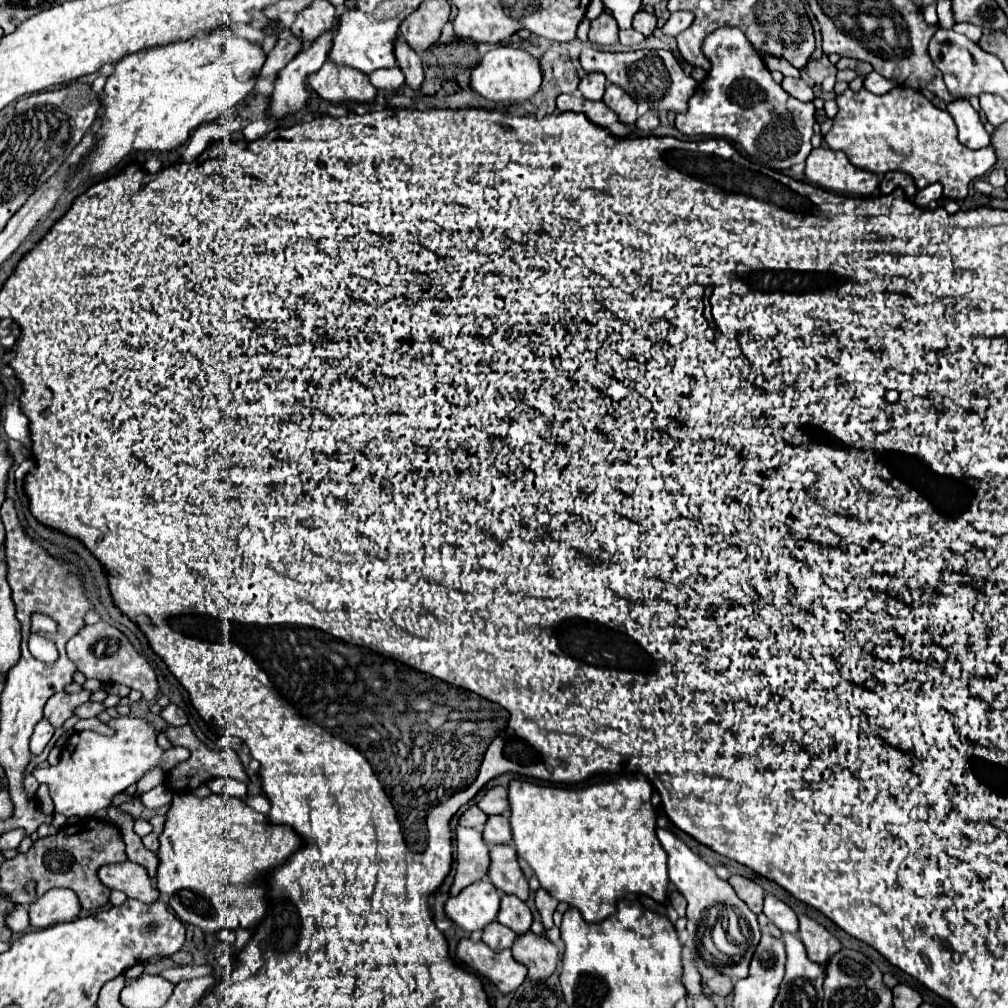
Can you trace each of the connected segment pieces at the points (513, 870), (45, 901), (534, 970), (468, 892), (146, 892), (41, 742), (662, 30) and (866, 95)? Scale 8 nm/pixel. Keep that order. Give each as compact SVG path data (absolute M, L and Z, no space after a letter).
M489 845L489 871L487 877L491 883L507 895L515 895L521 901L529 897L529 885L517 865L517 851L509 845Z
M51 889L29 909L31 925L37 929L45 929L63 921L75 921L79 919L79 913L81 903L71 889Z
M525 933L513 943L513 957L527 969L527 979L543 981L553 975L559 963L559 951L543 935Z
M477 881L465 887L459 895L449 897L445 915L463 931L481 931L495 921L501 903L501 893L489 881Z
M125 861L117 865L103 865L99 869L99 879L109 889L119 889L127 897L137 899L137 901L155 903L159 899L159 891L153 887L153 881L147 869L133 861Z
M43 717L37 725L35 725L35 731L33 731L33 735L31 735L29 740L29 749L31 753L35 756L41 754L41 751L44 750L47 743L53 737L53 733L55 733L55 729L53 729L53 725Z
M679 11L679 13L673 13L663 27L657 27L657 29L653 31L653 35L655 35L655 37L663 37L663 35L667 35L667 37L677 37L677 35L679 35L681 31L685 31L691 23L693 23L693 15Z
M895 87L885 95L873 95L865 89L853 93L847 89L835 97L839 113L833 119L825 143L831 151L843 151L849 161L865 171L883 175L901 171L913 177L917 189L931 183L943 185L945 199L965 199L969 183L985 175L997 161L991 145L981 149L967 149L957 141L955 121L947 111L931 105L919 91Z

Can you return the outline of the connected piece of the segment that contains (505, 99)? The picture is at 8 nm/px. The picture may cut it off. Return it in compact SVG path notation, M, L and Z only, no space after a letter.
M503 45L487 51L481 63L471 71L471 79L469 79L469 89L473 93L483 97L485 101L499 103L505 107L531 99L539 91L539 85L541 85L539 61L521 49L511 49Z

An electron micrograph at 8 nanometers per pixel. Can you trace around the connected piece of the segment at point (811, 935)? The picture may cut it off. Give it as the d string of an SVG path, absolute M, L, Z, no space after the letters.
M799 915L797 935L805 945L809 959L813 959L819 965L825 965L827 959L841 949L841 943L823 925L809 919L807 915Z

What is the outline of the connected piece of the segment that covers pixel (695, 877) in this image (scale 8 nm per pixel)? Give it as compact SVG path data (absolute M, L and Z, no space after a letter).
M657 829L657 837L661 841L661 847L665 849L665 853L669 855L669 881L679 889L679 893L687 899L687 931L689 931L689 941L687 945L693 945L695 939L697 939L697 923L701 919L701 913L717 903L725 903L736 908L737 911L746 919L752 936L747 939L747 947L745 947L745 953L741 955L741 961L722 968L722 971L727 974L733 981L747 977L749 973L749 965L753 957L753 953L761 939L761 931L757 917L749 909L746 903L743 903L735 889L727 883L727 881L721 881L717 875L715 875L715 869L709 867L699 855L695 855L679 837L675 837L671 831L665 831L665 829Z

